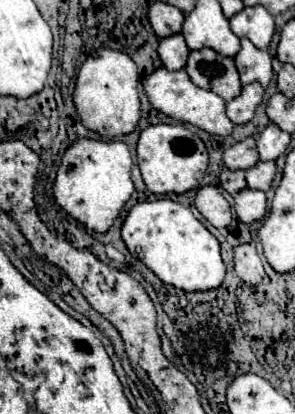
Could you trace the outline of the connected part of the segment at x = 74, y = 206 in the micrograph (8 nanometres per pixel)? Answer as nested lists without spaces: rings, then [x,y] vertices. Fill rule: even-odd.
[[[78,139],[62,157],[54,183],[54,199],[60,209],[88,229],[106,233],[134,191],[130,169],[132,157],[122,141]]]

